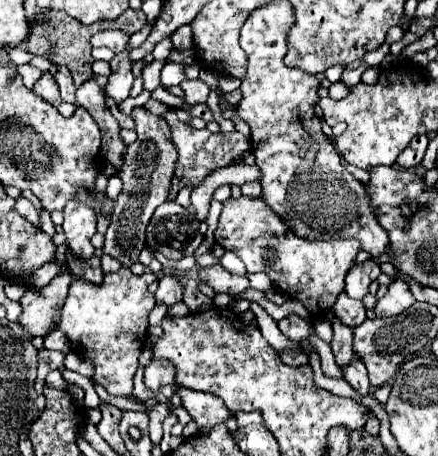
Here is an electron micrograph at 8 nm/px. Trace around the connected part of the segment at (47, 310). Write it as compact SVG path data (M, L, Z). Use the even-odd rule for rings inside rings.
M72 273L56 275L46 287L40 291L26 291L20 299L20 305L24 309L18 323L24 327L26 333L34 335L48 335L56 323L54 317L60 315L60 309L66 301L68 287L72 283Z

